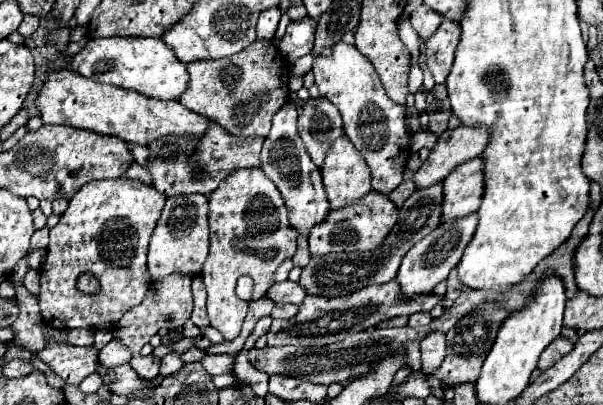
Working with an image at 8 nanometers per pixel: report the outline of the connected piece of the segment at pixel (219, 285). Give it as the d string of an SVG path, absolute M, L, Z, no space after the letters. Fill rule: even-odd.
M238 168L224 184L210 194L210 252L202 268L202 280L208 292L208 318L224 340L234 340L248 312L248 302L234 294L236 280L244 274L254 280L252 300L258 300L274 284L272 274L282 260L292 258L296 252L298 232L290 226L288 208L278 188L264 176L260 168Z

